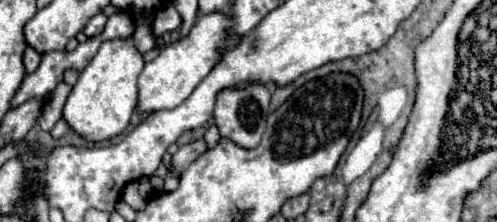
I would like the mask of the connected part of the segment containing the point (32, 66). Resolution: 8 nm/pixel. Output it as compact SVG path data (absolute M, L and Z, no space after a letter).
M27 48L27 50L25 50L25 58L23 58L23 62L25 62L25 70L27 70L27 74L31 74L31 72L37 70L37 66L39 66L39 62L41 62L41 54L35 52L33 48Z

